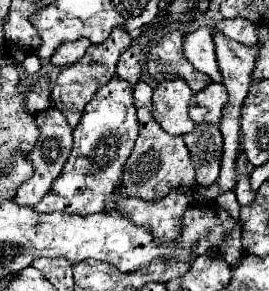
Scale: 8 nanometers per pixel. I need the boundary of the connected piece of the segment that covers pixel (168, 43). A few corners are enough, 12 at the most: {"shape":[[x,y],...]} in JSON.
{"shape":[[167,32],[147,54],[147,74],[157,82],[181,78],[193,92],[207,74],[183,60],[183,32]]}

